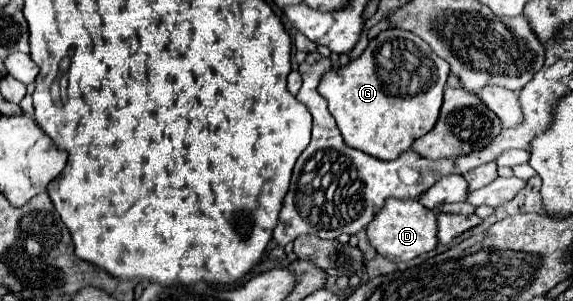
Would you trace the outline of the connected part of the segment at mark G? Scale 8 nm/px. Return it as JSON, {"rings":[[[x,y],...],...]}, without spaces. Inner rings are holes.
{"rings":[[[387,29],[371,39],[367,49],[357,59],[325,73],[325,77],[321,77],[319,93],[327,99],[329,113],[335,117],[343,141],[349,147],[383,161],[391,161],[397,159],[399,153],[407,151],[415,139],[435,127],[443,103],[443,85],[447,81],[447,75],[449,63],[437,57],[421,37],[401,29]]]}

